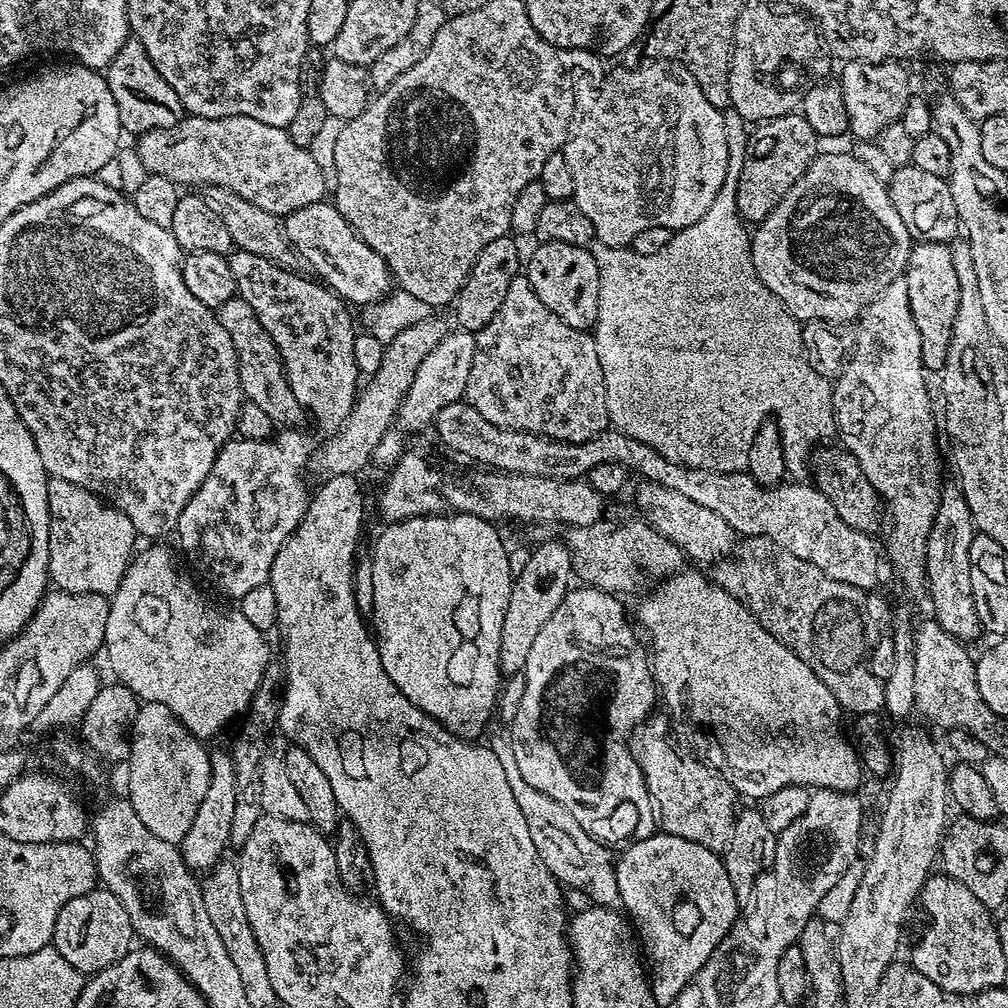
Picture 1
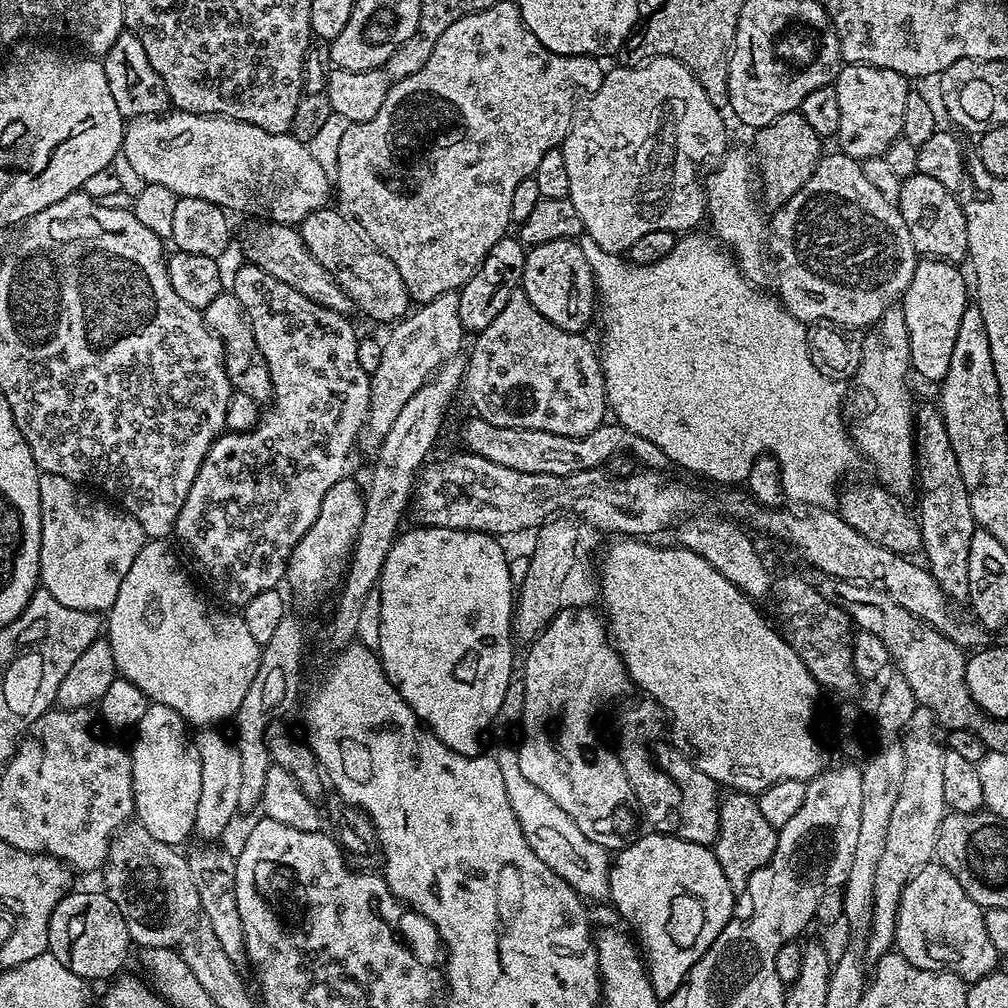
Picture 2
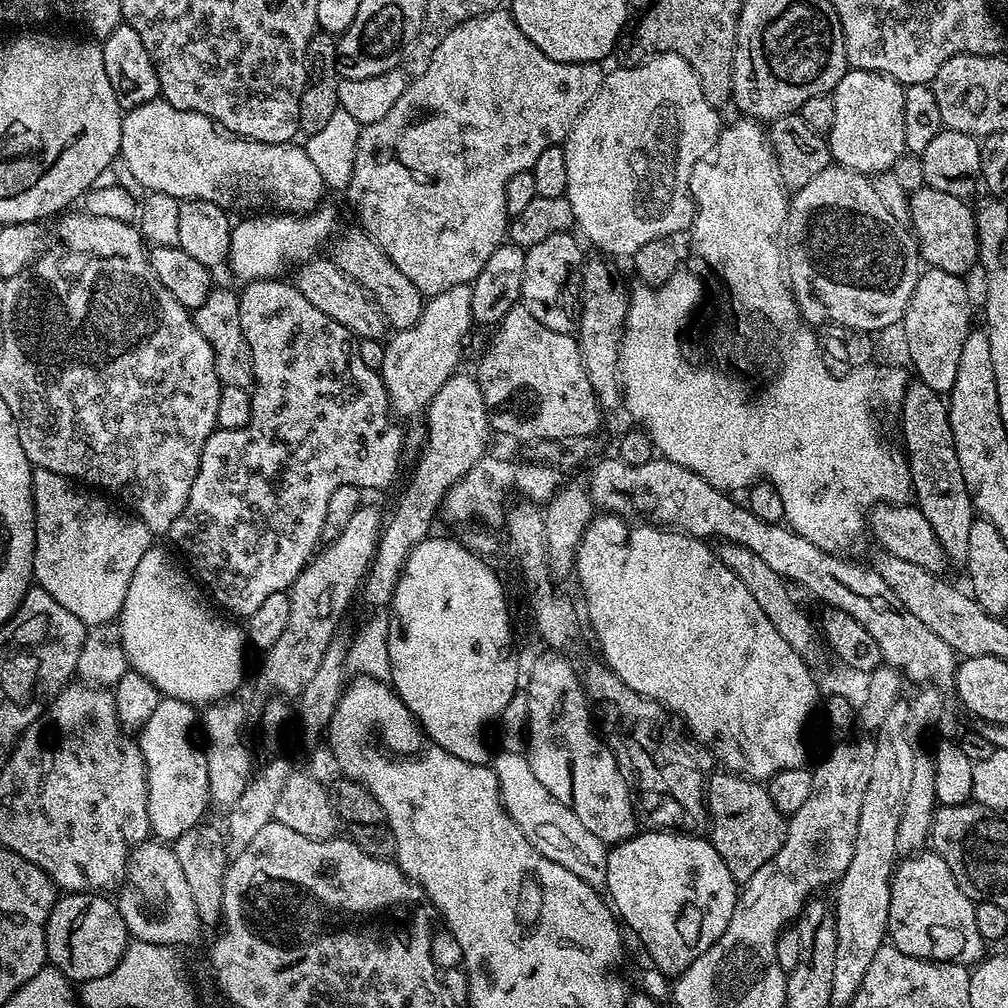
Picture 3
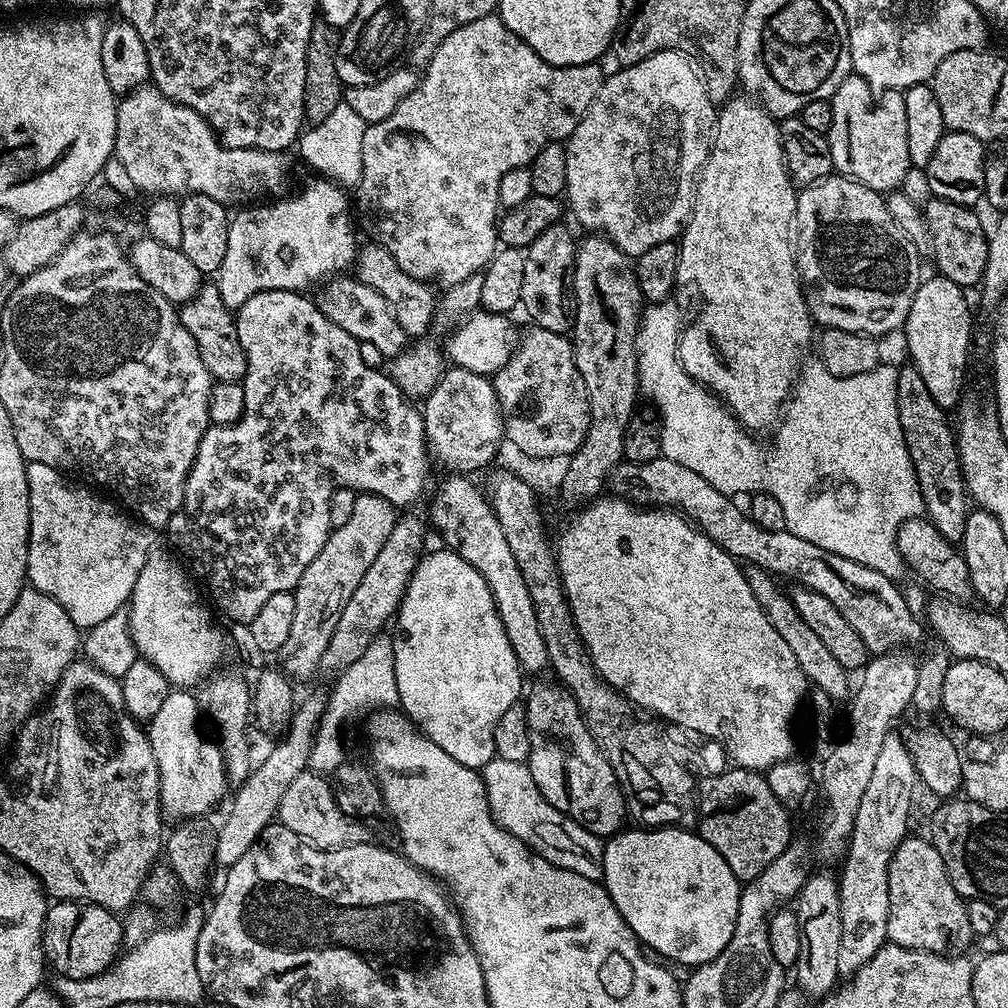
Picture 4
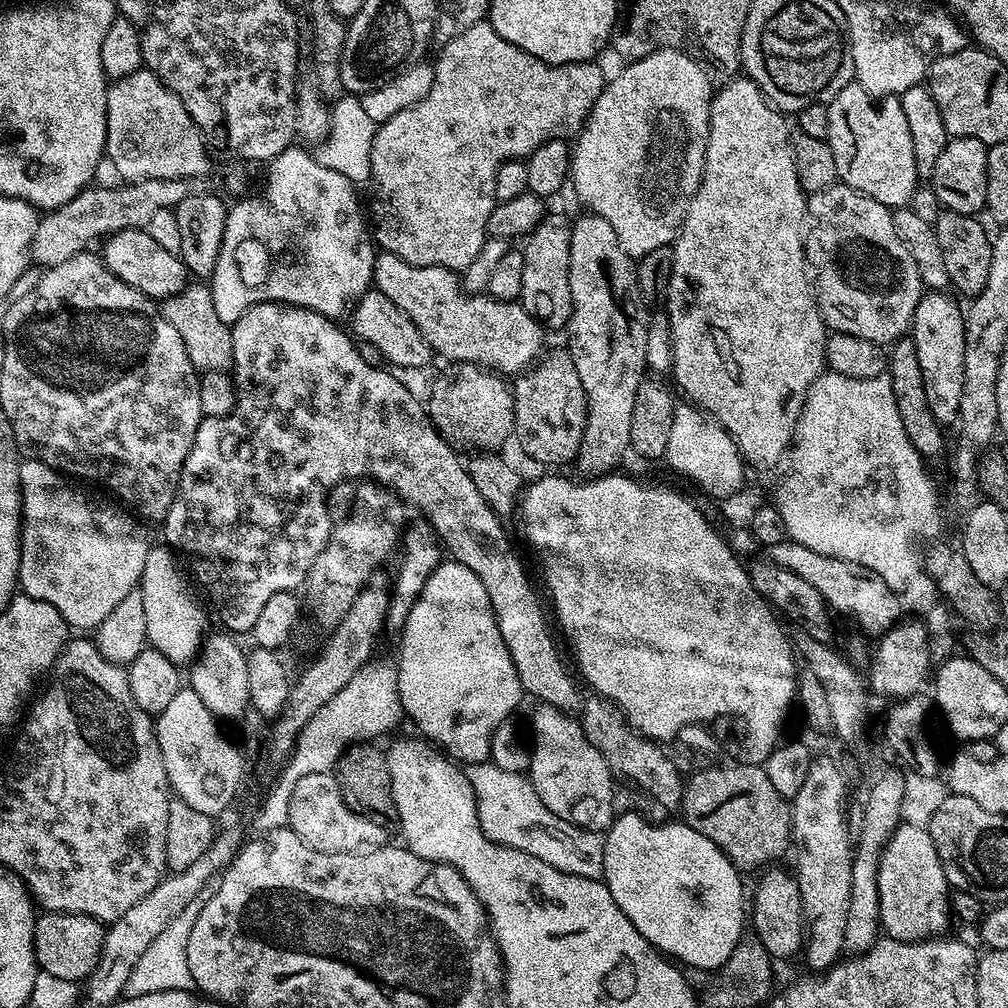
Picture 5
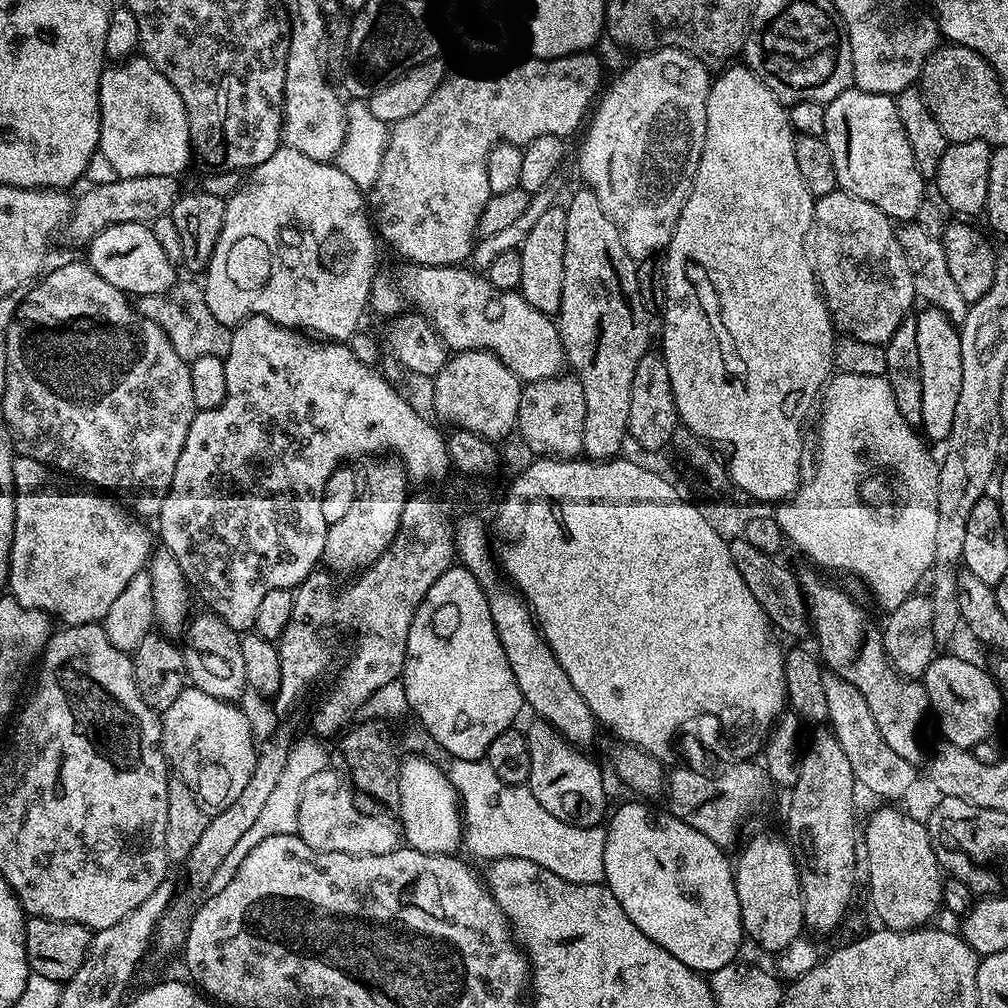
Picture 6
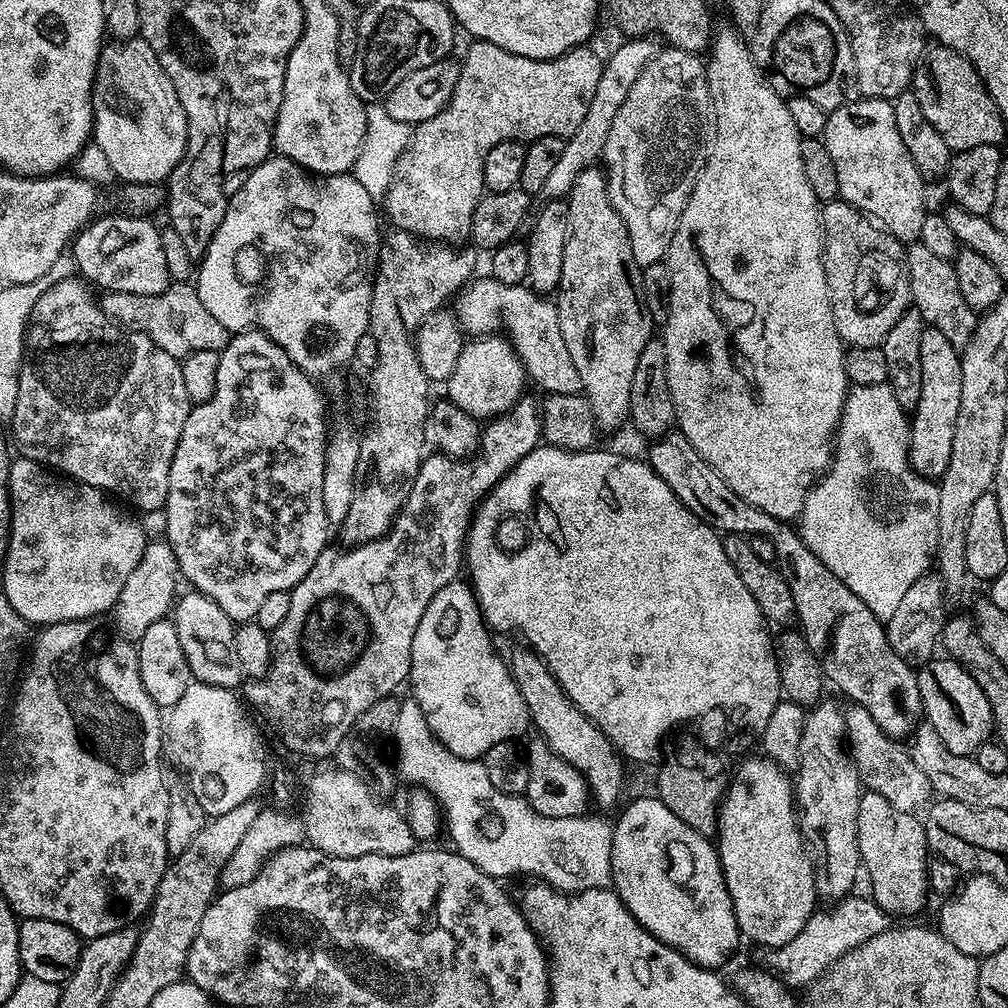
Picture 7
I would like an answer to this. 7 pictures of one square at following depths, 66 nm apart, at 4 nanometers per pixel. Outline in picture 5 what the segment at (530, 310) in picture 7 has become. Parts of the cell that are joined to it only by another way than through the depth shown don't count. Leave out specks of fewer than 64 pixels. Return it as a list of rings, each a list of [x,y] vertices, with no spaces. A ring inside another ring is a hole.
[[[381,251],[376,257],[372,270],[372,284],[375,291],[386,294],[390,298],[390,302],[394,302],[394,306],[398,306],[398,310],[402,310],[402,314],[406,314],[406,318],[410,318],[410,322],[414,322],[414,326],[418,326],[418,330],[429,346],[431,346],[433,353],[437,357],[445,356],[445,361],[455,362],[458,364],[479,364],[482,368],[487,368],[497,374],[503,374],[508,378],[515,378],[528,371],[537,360],[541,359],[544,348],[545,329],[542,327],[539,320],[526,311],[519,302],[515,300],[496,300],[487,294],[472,295],[464,291],[462,287],[462,280],[453,269],[439,268],[438,266],[414,266],[410,262],[406,262],[402,258],[398,258],[394,254],[386,251]]]

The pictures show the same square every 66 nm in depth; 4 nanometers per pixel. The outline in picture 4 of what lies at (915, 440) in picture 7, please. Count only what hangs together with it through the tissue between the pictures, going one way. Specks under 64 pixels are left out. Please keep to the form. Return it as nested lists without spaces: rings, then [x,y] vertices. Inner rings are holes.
[[[939,274],[921,279],[918,290],[914,294],[914,302],[910,302],[910,314],[906,318],[902,335],[908,343],[907,359],[922,374],[926,387],[930,389],[934,402],[945,410],[952,410],[961,403],[960,387],[964,384],[964,375],[968,372],[968,351],[972,348],[972,312],[968,309],[965,289],[959,288],[950,278]]]

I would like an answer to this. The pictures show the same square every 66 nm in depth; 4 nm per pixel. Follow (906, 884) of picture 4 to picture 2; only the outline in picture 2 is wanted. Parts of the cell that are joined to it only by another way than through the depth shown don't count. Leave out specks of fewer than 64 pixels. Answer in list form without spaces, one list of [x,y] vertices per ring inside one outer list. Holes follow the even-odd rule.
[[[938,862],[928,863],[920,868],[906,885],[897,910],[894,948],[902,958],[906,958],[906,962],[922,970],[953,972],[965,982],[997,971],[999,964],[996,963],[1001,963],[1002,960],[994,950],[994,942],[990,942],[990,934],[986,934],[984,909],[977,906],[974,898],[970,898],[970,894],[962,890],[962,886],[958,886],[958,878],[954,878],[954,874],[950,874],[950,870],[946,870]]]

